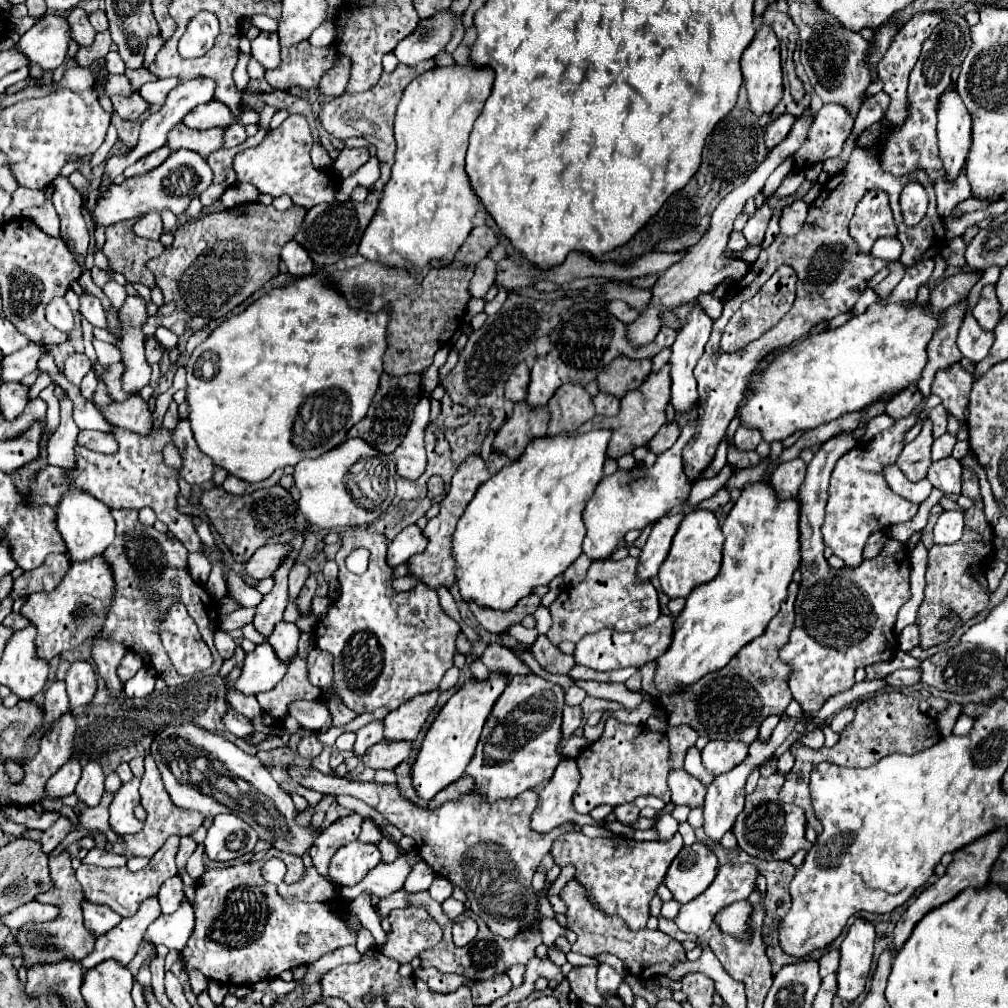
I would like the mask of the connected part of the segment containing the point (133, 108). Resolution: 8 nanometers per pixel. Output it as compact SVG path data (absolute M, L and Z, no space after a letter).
M137 94L129 96L129 98L123 98L123 96L113 96L113 106L115 106L115 112L123 118L123 120L137 120L141 118L141 114L147 110L147 102Z

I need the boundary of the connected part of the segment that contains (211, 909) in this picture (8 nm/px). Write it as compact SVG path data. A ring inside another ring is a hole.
M271 848L261 860L207 870L197 880L193 906L195 928L187 946L181 950L187 972L199 970L207 980L225 986L251 986L259 980L273 980L283 970L309 966L327 952L355 944L357 934L337 918L335 904L289 904L277 894L277 886L263 880L261 866L277 854L281 854L287 866L285 882L301 878L305 868L301 858ZM301 934L307 934L307 944L299 944Z

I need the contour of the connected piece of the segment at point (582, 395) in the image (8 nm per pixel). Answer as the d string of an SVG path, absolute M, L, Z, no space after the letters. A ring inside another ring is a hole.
M563 384L547 402L547 410L551 416L547 436L575 432L583 422L595 416L593 400L579 384Z

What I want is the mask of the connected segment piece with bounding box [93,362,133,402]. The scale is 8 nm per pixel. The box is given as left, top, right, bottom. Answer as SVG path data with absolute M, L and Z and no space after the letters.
M99 362L93 364L93 370L95 370L95 376L99 382L105 384L109 396L114 401L121 402L132 396L133 394L127 394L123 392L121 388L121 376L123 374L123 364L109 364L109 366L101 366Z

